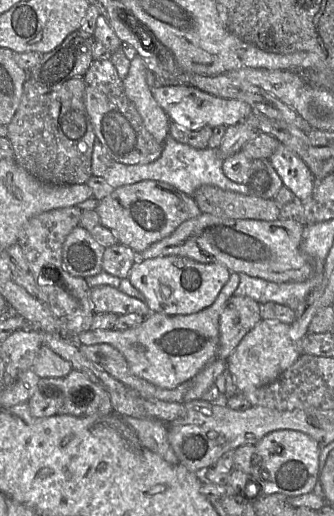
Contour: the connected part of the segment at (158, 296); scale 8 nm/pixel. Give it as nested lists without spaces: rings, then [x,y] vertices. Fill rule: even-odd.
[[[167,256],[138,259],[130,270],[128,280],[143,295],[151,313],[174,316],[194,314],[211,306],[230,276],[230,270],[220,264],[199,263],[185,257]]]

